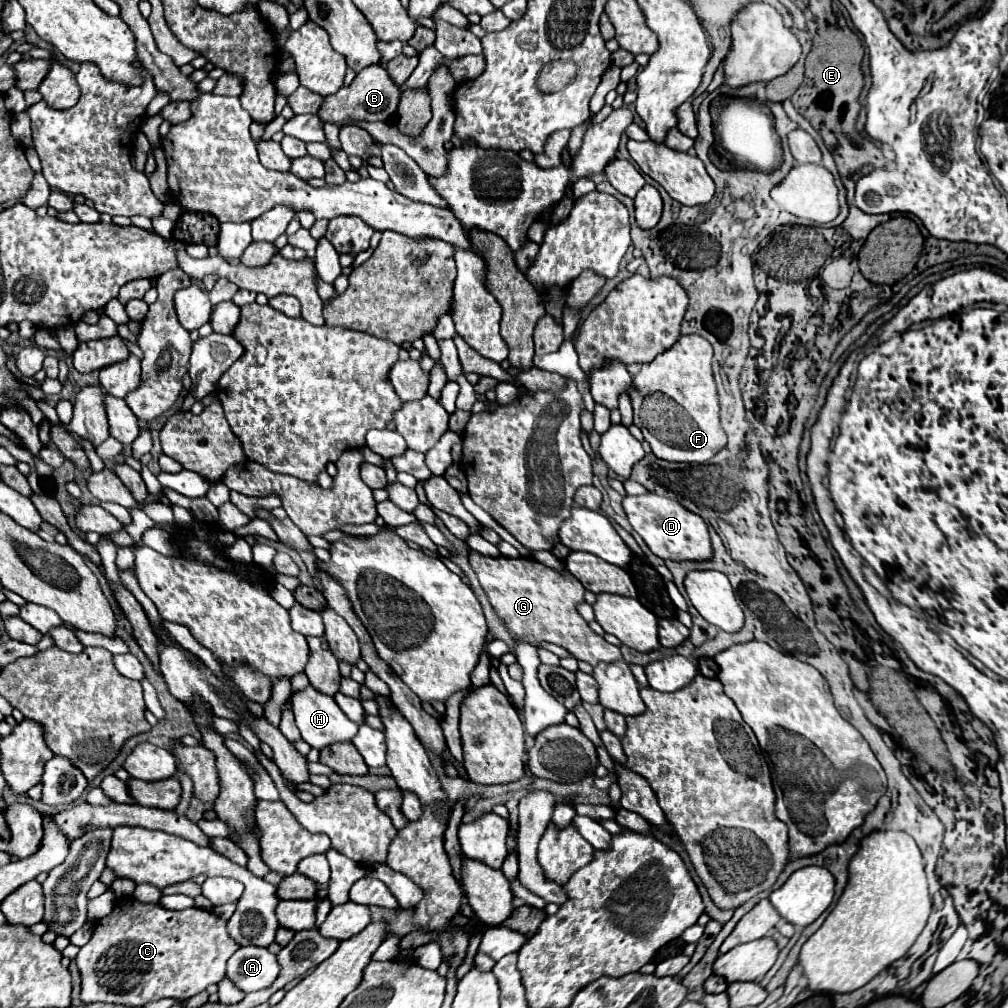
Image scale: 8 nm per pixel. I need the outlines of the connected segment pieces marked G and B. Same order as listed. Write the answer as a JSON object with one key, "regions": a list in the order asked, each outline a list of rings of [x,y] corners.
{"regions":[[[[477,551],[469,553],[469,565],[475,571],[489,603],[511,635],[519,641],[539,647],[543,641],[565,647],[575,659],[583,659],[593,667],[601,661],[615,663],[621,659],[619,647],[607,643],[593,633],[587,621],[577,613],[575,605],[583,601],[583,585],[565,571],[565,575],[541,565],[533,557],[485,557]]],[[[383,65],[365,67],[361,73],[355,75],[349,87],[341,87],[335,95],[323,97],[323,103],[317,111],[317,117],[325,123],[355,123],[355,121],[385,121],[391,119],[399,105],[399,87],[389,79]]]]}

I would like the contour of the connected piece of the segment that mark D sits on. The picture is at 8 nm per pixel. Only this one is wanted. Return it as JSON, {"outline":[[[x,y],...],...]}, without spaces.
{"outline":[[[645,493],[639,497],[625,497],[623,509],[625,509],[627,519],[633,525],[633,529],[641,535],[641,539],[647,543],[647,547],[661,559],[703,561],[703,559],[711,557],[713,551],[711,551],[711,541],[709,541],[705,521],[699,515],[687,511],[677,501],[659,497],[655,493]]]}

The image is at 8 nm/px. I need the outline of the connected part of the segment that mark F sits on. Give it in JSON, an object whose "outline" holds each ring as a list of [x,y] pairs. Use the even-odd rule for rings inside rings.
{"outline":[[[681,335],[673,347],[665,349],[653,361],[643,363],[641,371],[633,377],[627,395],[633,403],[635,425],[641,429],[645,441],[657,457],[681,463],[705,463],[727,443],[727,437],[719,425],[719,403],[711,373],[711,359],[713,347],[707,339],[701,335]]]}

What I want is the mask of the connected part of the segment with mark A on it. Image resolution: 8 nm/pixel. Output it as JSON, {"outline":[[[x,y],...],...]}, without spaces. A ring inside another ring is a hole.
{"outline":[[[243,945],[227,961],[227,977],[243,991],[261,991],[273,985],[279,975],[279,963],[265,947]]]}

